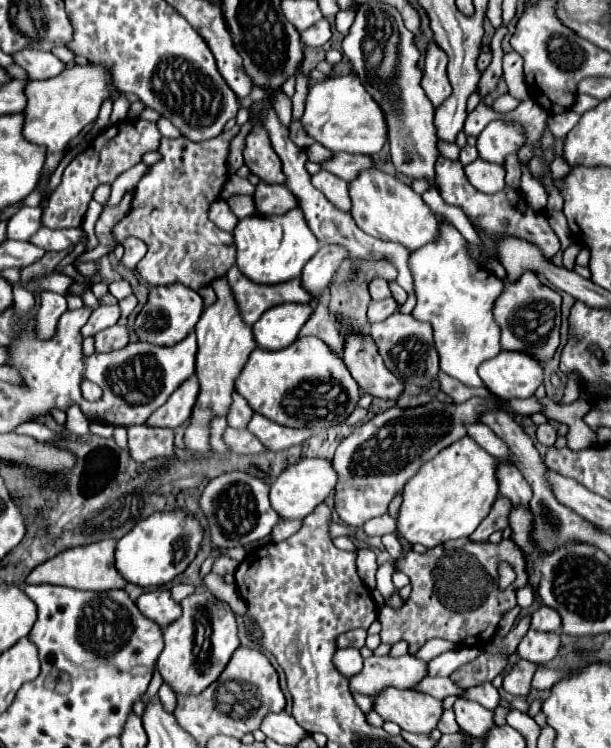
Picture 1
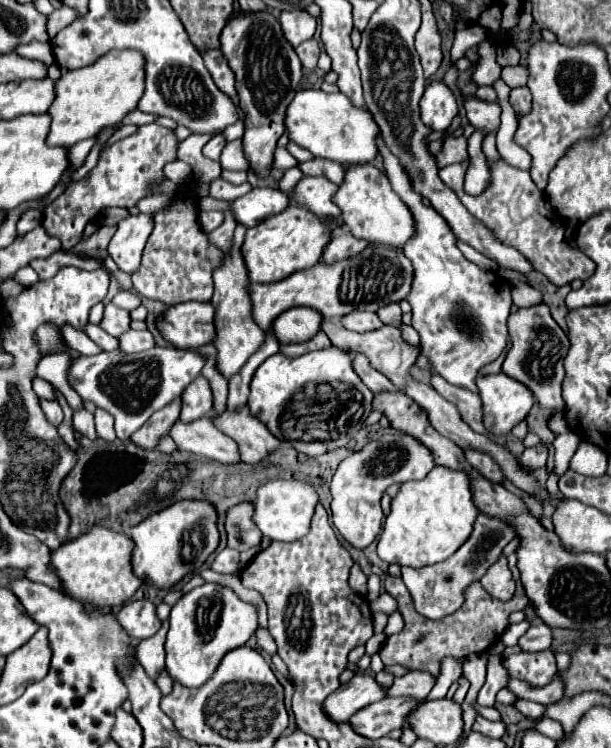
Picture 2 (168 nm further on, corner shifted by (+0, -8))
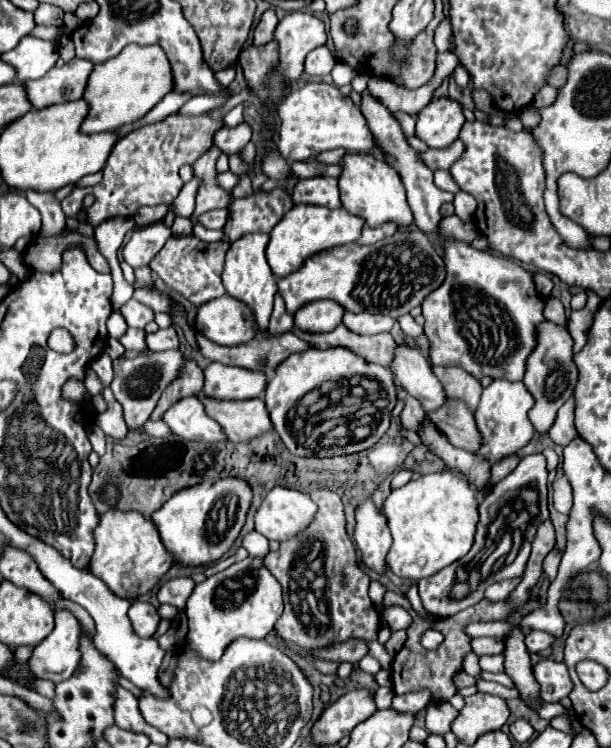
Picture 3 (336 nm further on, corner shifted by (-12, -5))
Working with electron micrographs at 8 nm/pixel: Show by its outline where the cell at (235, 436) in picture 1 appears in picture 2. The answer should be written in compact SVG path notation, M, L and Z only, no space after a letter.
M208 416L194 422L176 420L174 426L170 428L170 436L176 442L178 450L200 454L224 464L240 462L236 442L232 442L232 438L216 430Z

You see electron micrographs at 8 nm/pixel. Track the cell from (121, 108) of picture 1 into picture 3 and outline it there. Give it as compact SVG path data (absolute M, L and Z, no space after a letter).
M212 93L212 95L200 95L200 97L190 99L186 105L182 105L180 111L178 111L178 115L200 115L200 113L206 113L206 111L222 105L224 101L226 101L224 95L216 95L216 93Z

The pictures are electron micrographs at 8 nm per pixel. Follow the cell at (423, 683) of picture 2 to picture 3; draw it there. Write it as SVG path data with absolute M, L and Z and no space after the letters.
M410 691L408 695L394 695L392 707L396 711L418 713L420 709L426 709L430 701L432 701L432 695L428 695L428 691Z

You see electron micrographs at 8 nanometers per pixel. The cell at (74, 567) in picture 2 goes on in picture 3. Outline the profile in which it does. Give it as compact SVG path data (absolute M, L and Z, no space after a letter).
M136 511L104 513L94 531L94 543L96 549L88 563L88 571L94 577L102 579L112 593L128 601L134 601L136 597L148 593L174 565L174 559L164 549L154 523Z

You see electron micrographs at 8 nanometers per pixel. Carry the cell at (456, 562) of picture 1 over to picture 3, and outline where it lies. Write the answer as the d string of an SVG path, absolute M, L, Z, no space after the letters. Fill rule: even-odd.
M546 521L546 523L542 523L542 525L538 527L538 533L536 533L536 537L534 537L532 553L530 553L530 557L528 557L526 571L524 571L524 581L512 591L512 595L510 595L508 599L504 599L504 601L482 599L478 605L474 605L474 607L470 607L470 609L464 609L464 611L460 611L460 613L456 613L456 615L452 615L452 617L444 617L444 619L440 619L440 617L436 617L436 615L428 615L428 613L426 613L426 617L420 617L420 615L412 609L412 605L410 605L410 601L408 601L406 595L400 595L400 593L394 593L394 591L388 591L388 593L384 595L384 603L382 603L382 607L384 607L384 605L400 605L400 607L408 609L408 613L410 613L412 619L414 619L412 625L406 629L406 631L408 631L408 639L406 639L404 647L394 655L394 663L392 663L394 691L396 691L398 695L402 695L402 693L408 693L408 691L414 691L414 689L422 689L422 687L426 687L426 689L432 691L432 697L434 697L434 699L448 701L448 699L458 691L458 687L456 687L456 683L454 683L454 675L462 671L462 661L464 661L464 657L472 651L472 647L470 647L472 637L464 631L466 625L468 625L468 623L474 623L474 621L496 621L496 619L508 619L514 611L522 609L522 607L528 603L528 599L530 599L530 591L532 591L532 587L538 583L538 579L540 579L540 575L542 575L542 559L544 559L546 553L554 547L554 543L556 543L556 539L554 539L554 527L552 527L550 521ZM428 627L434 627L434 629L438 629L438 631L444 635L442 645L440 645L438 649L432 649L432 651L422 649L420 643L418 643L420 635L422 635Z

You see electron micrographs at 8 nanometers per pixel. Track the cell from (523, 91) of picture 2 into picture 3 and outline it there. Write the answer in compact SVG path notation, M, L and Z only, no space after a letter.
M544 85L544 87L536 93L532 105L534 105L534 107L544 107L544 105L550 105L554 99L556 99L556 89L554 89L552 85Z

